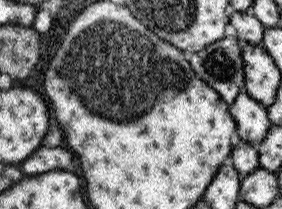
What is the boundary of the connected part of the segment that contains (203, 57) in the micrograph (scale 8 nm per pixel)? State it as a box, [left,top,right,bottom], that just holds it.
[186,36,245,106]

